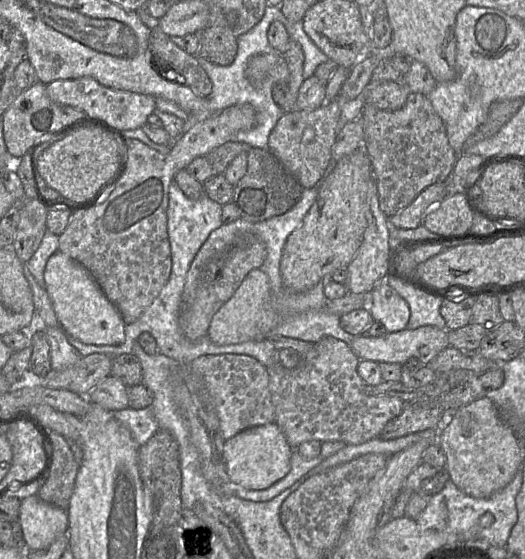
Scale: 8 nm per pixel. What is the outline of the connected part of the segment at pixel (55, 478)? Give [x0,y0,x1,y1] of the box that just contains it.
[37,432,81,511]

